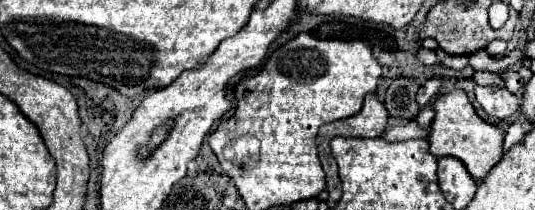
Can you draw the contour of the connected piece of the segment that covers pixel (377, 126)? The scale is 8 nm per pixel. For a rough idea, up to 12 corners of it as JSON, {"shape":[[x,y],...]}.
{"shape":[[367,95],[357,115],[325,123],[317,139],[321,163],[330,140],[381,137],[387,109]]}

